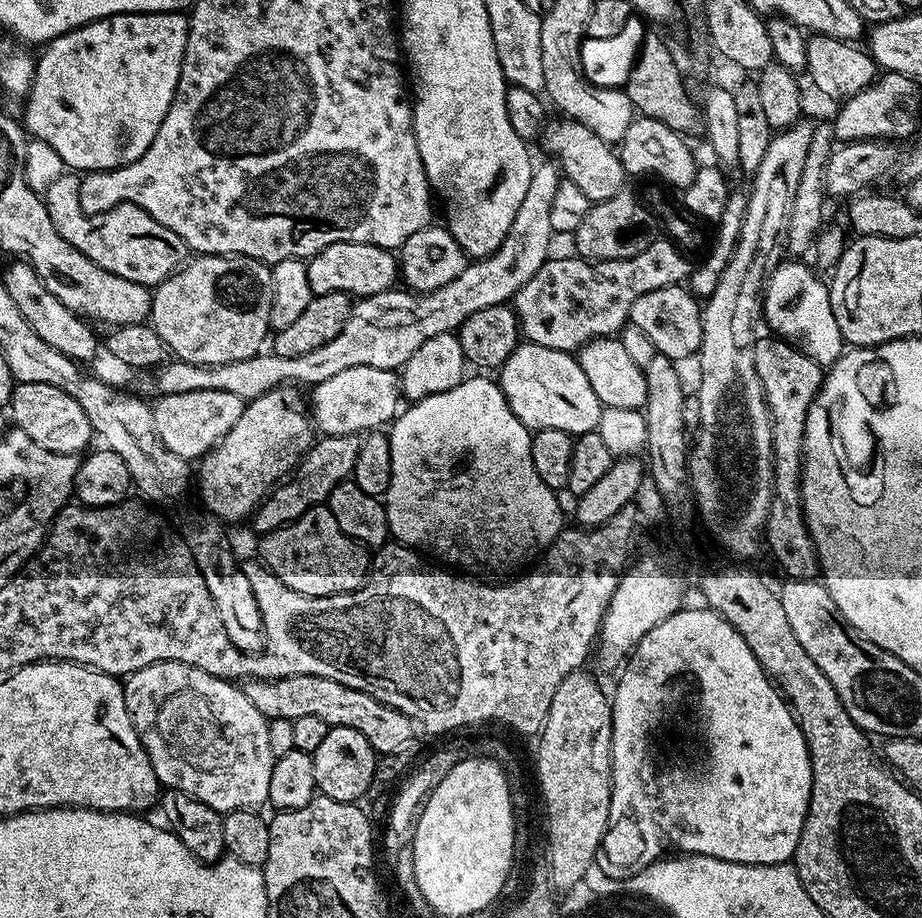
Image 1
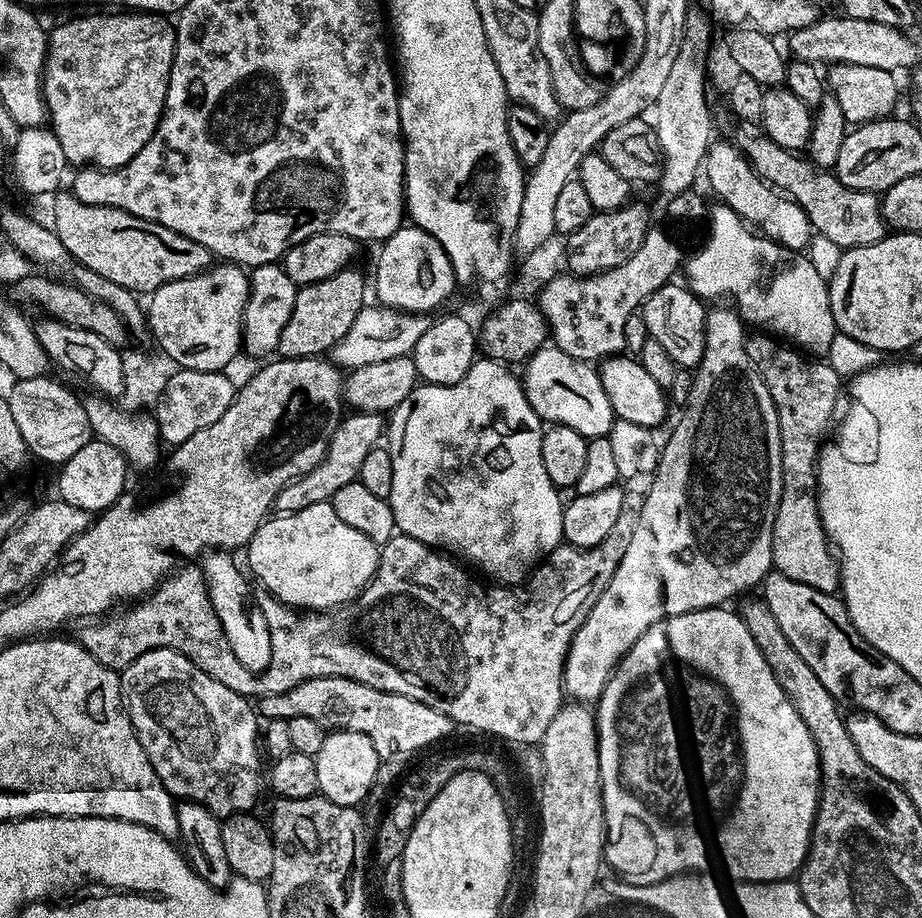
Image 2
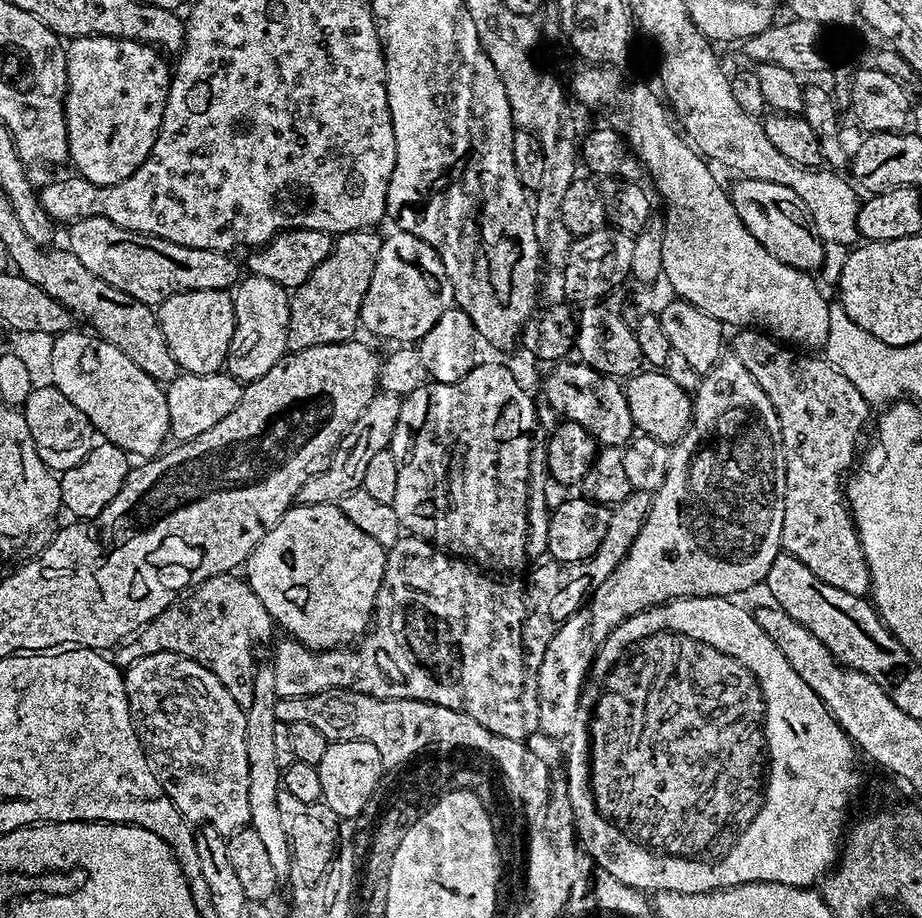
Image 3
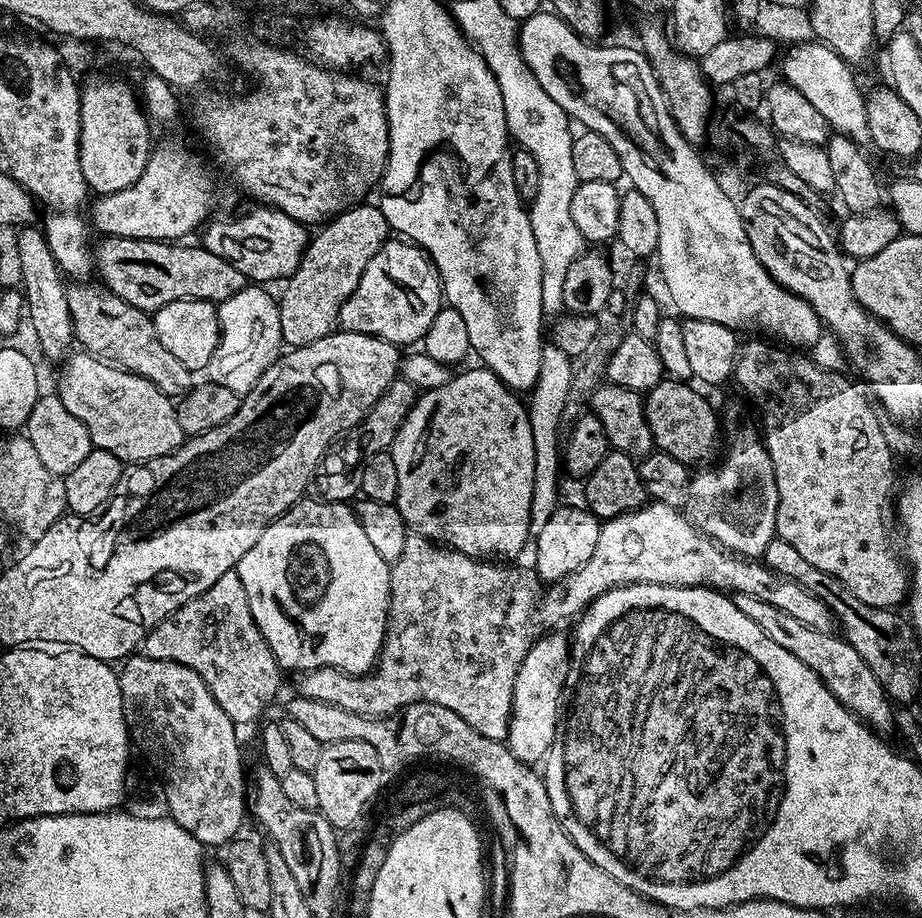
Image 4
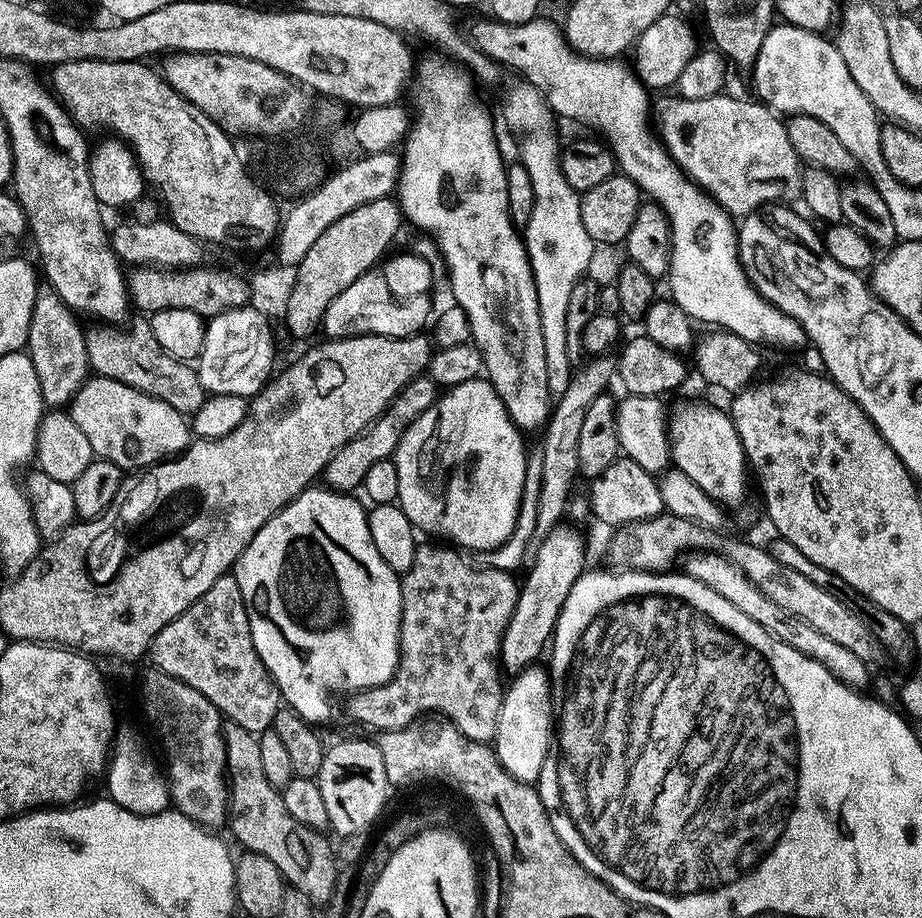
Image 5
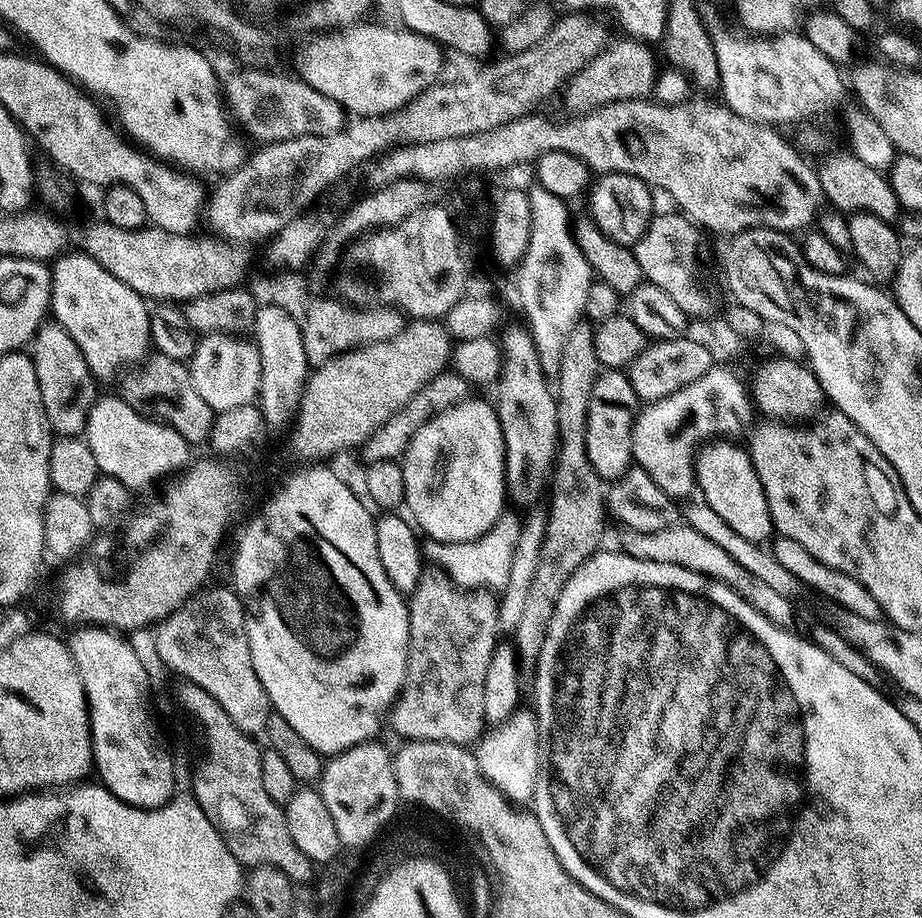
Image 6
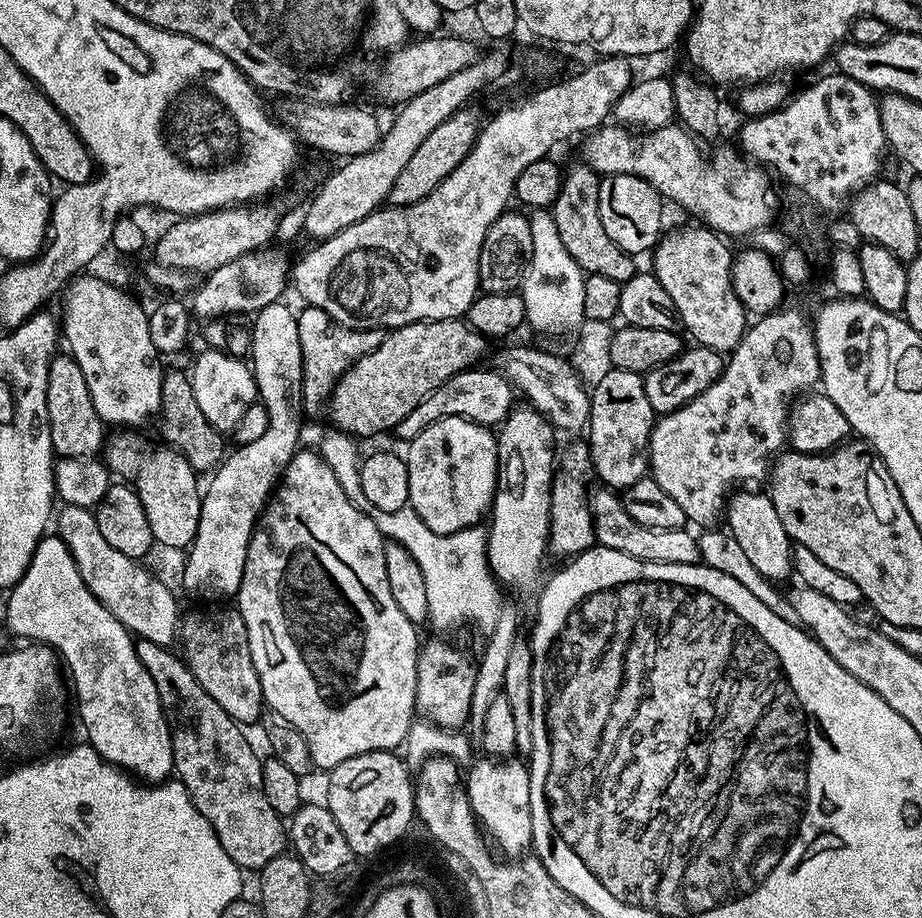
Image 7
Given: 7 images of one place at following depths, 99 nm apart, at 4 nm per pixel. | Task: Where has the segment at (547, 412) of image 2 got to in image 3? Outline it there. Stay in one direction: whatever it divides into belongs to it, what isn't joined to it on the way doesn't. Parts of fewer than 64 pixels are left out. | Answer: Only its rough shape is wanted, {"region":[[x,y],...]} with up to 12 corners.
{"region":[[557,363],[543,399],[623,446],[634,425],[621,381],[589,364]]}

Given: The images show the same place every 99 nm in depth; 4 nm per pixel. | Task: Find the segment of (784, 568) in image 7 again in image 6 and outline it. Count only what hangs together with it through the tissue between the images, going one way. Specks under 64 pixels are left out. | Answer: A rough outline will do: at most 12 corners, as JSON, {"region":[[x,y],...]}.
{"region":[[712,438],[696,454],[696,488],[742,538],[773,535],[747,451]]}

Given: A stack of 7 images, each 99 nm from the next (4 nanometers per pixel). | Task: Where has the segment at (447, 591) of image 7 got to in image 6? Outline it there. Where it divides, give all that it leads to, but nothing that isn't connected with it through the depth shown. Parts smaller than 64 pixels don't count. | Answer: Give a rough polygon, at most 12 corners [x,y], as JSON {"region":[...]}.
{"region":[[508,510],[482,538],[422,551],[462,588],[501,590],[521,517]]}

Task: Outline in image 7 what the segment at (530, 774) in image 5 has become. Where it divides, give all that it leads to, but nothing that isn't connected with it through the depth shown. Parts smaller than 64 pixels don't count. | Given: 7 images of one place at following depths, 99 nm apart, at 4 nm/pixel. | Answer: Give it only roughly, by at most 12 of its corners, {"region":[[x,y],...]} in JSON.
{"region":[[480,758],[472,813],[505,857],[532,847],[530,774],[520,758]]}

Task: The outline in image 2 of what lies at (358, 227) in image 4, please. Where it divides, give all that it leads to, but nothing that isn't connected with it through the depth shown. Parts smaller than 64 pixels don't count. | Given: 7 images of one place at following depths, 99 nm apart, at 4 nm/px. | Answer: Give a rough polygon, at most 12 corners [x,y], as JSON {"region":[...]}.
{"region":[[349,266],[297,291],[281,357],[331,350],[366,306]]}

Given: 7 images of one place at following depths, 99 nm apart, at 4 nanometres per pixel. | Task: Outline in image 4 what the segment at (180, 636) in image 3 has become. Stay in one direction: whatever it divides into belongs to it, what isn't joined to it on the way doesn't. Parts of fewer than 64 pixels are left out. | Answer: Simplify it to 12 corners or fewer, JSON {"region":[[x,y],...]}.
{"region":[[236,571],[152,631],[237,726],[280,688]]}

